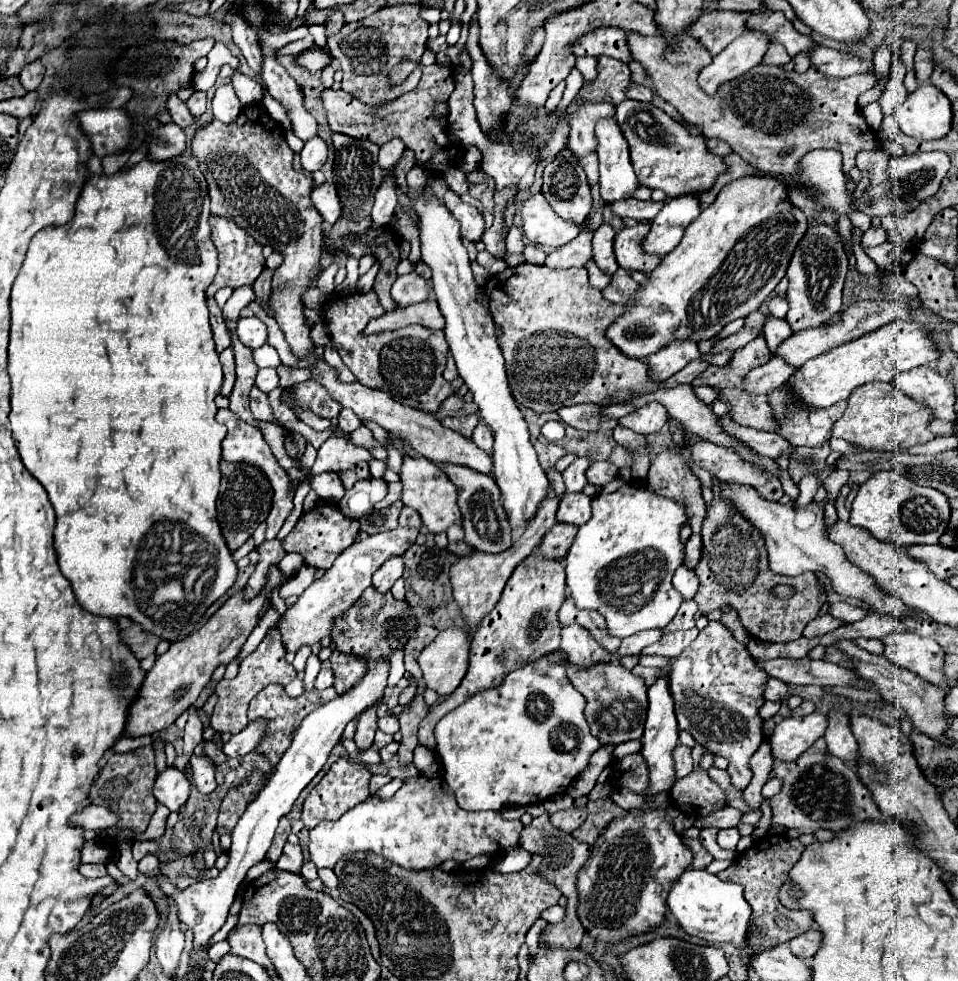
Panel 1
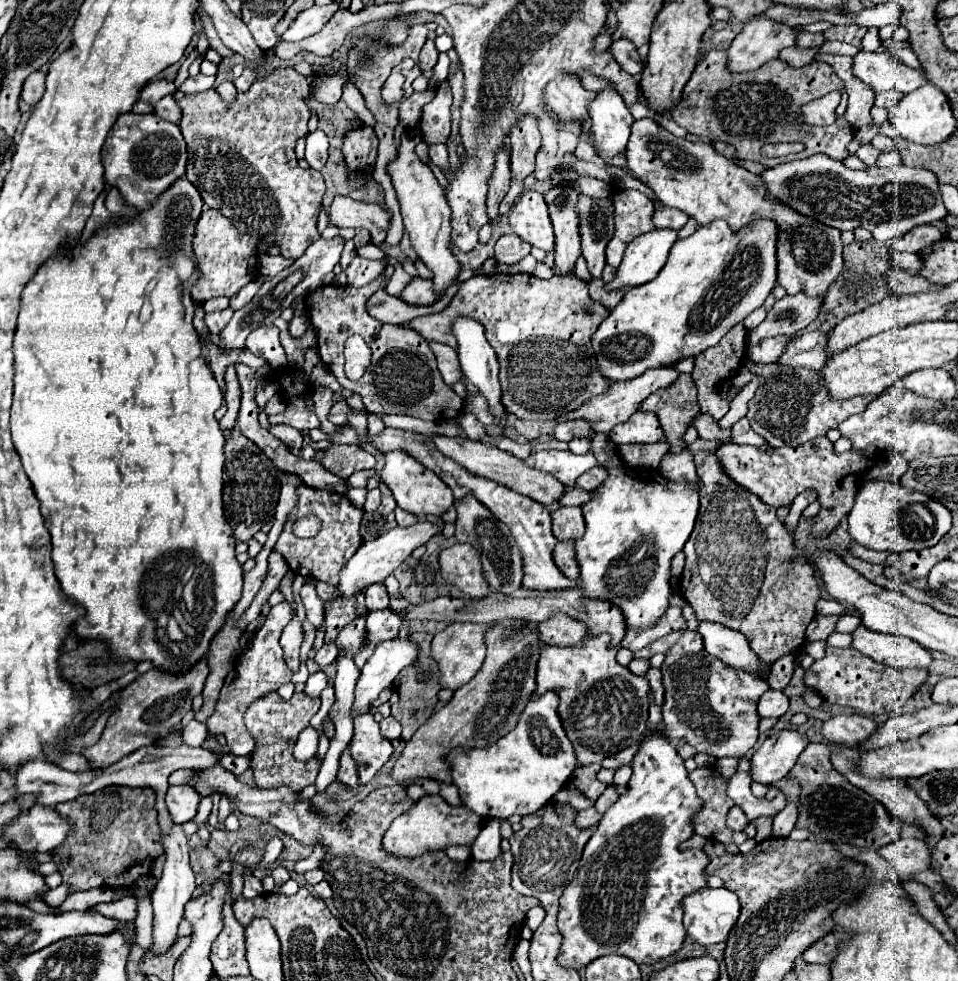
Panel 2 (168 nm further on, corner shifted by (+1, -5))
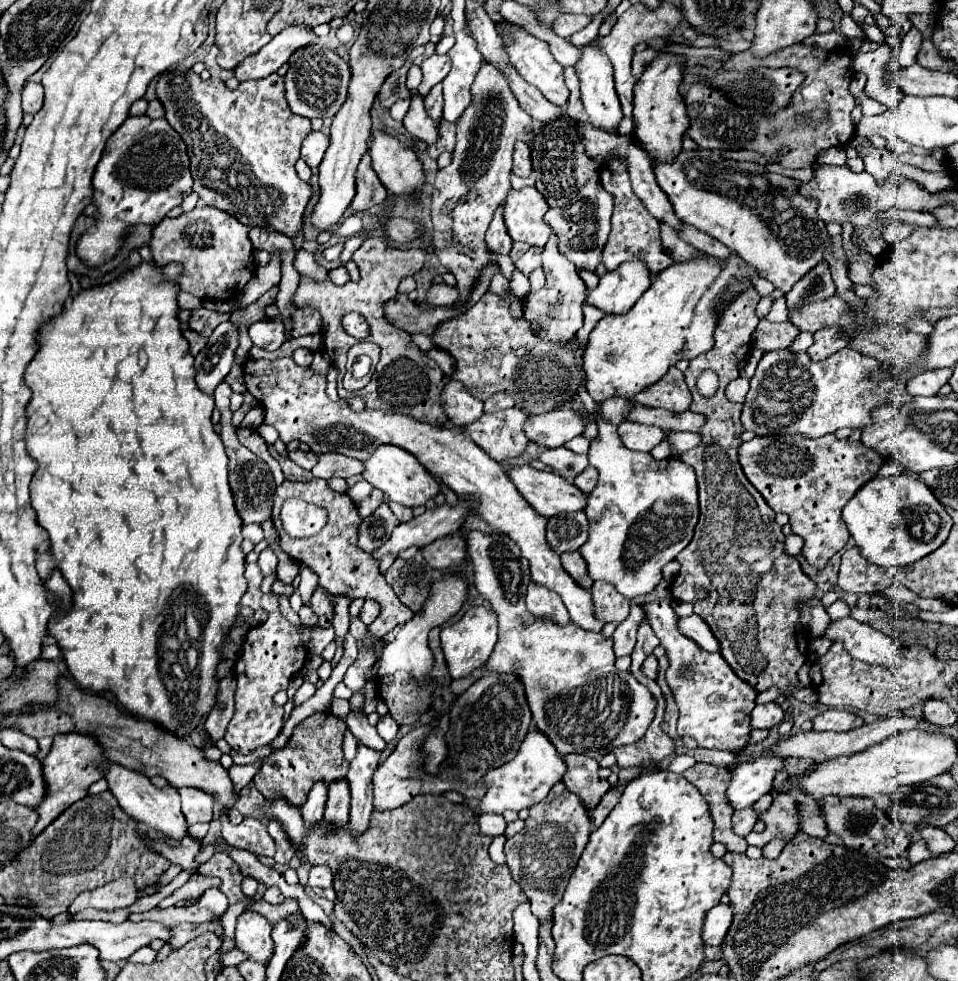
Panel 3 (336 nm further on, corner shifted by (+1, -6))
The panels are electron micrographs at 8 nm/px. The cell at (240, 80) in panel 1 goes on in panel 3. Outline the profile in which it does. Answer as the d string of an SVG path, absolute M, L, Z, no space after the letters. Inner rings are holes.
M303 25L287 27L285 31L275 35L259 53L243 59L243 63L239 63L233 69L233 73L239 81L263 79L263 77L275 73L283 63L287 63L287 59L291 57L291 53L295 49L309 45L313 39L315 39L315 35L311 33L311 29L307 29Z

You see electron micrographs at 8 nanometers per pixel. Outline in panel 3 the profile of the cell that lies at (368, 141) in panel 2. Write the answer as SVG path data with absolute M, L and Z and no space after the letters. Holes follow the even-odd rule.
M369 153L363 155L359 169L357 169L357 195L351 203L351 209L355 213L359 211L367 211L373 205L379 205L387 199L387 189L379 183L379 177L375 175L375 171L371 169L371 157Z

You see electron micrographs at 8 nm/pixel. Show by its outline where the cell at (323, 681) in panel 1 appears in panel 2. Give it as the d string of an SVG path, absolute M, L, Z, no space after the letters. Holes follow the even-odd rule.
M315 672L309 676L309 680L305 682L305 694L309 694L311 698L319 698L319 694L323 692L323 688L327 686L327 676L325 672Z

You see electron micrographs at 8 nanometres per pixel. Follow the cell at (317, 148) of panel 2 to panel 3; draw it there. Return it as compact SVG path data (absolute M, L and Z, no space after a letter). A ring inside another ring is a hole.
M313 131L313 133L309 133L307 139L303 141L301 159L303 159L311 169L315 169L315 167L321 163L321 159L323 159L327 147L329 147L329 137L323 135L321 131Z

